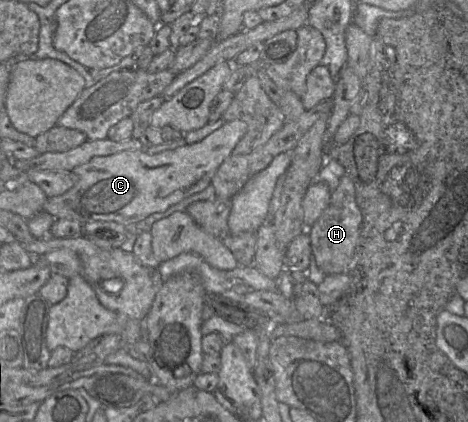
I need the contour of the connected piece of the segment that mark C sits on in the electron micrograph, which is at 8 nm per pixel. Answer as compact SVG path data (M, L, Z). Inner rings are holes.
M230 121L195 144L149 154L145 150L122 151L100 156L76 167L76 184L66 193L47 199L44 211L55 219L66 218L82 225L93 221L112 221L132 228L148 216L164 212L183 199L203 191L223 161L229 157L247 132L247 124Z

